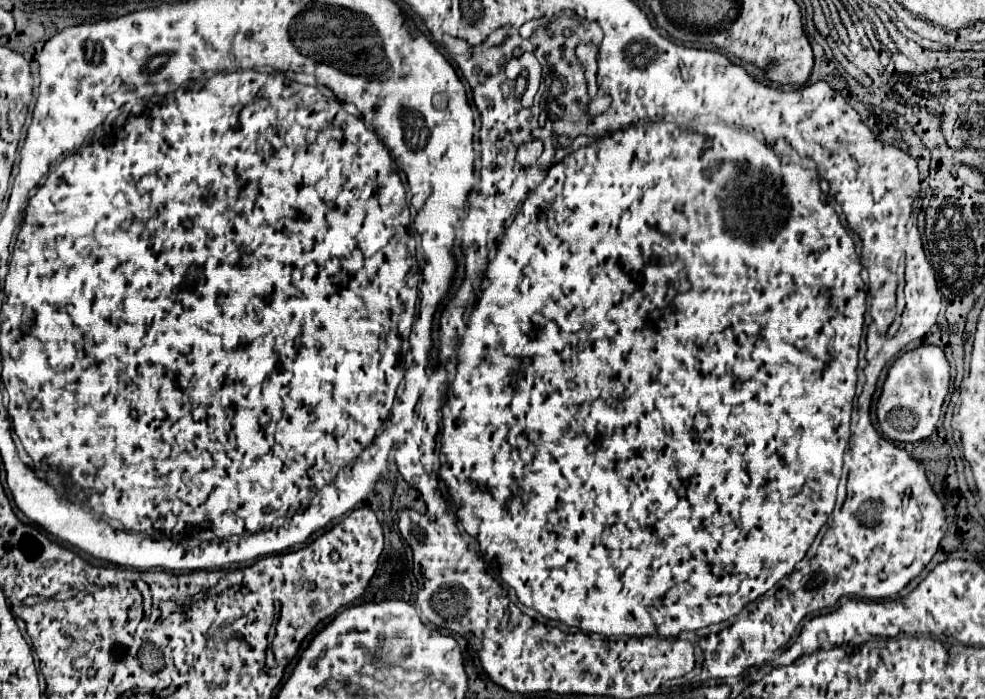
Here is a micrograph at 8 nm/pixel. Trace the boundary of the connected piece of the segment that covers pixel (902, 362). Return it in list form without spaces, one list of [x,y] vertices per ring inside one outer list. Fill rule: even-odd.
[[[921,345],[903,353],[889,369],[877,399],[877,421],[883,437],[895,443],[917,443],[927,439],[937,425],[941,403],[949,389],[949,363],[935,345]]]

